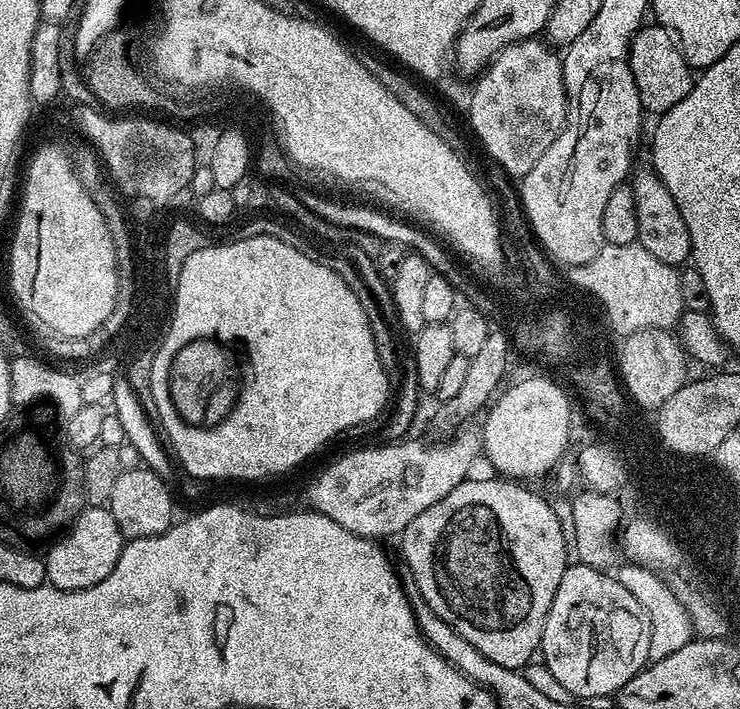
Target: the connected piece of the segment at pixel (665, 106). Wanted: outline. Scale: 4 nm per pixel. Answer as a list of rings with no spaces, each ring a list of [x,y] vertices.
[[[655,22],[645,23],[634,34],[632,44],[628,47],[628,61],[645,113],[668,112],[674,106],[678,106],[678,102],[682,102],[686,94],[692,92],[694,69],[686,62],[684,51],[680,49],[676,37]]]

